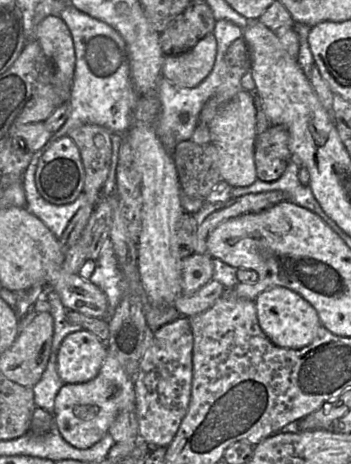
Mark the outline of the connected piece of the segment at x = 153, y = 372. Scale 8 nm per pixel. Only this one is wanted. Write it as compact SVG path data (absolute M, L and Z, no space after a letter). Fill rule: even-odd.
M180 316L154 331L149 347L148 337L146 337L144 342L144 354L140 361L138 373L133 380L140 441L150 446L168 447L174 439L190 403L193 378L192 354L193 333L189 320L185 316Z

